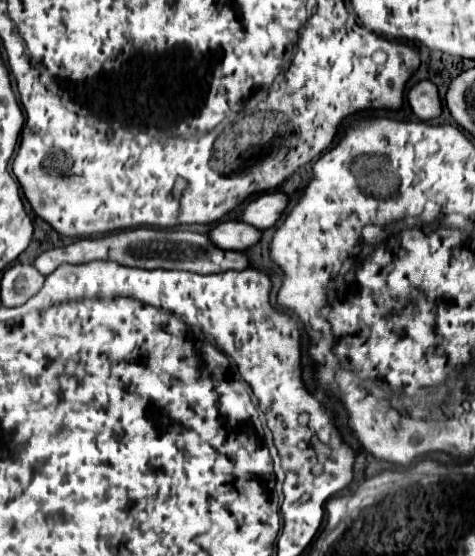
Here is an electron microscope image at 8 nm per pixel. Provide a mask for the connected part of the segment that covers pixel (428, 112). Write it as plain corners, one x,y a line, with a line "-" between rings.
422,80
410,90
408,102
420,120
432,120
442,114
442,100
438,88
430,80

